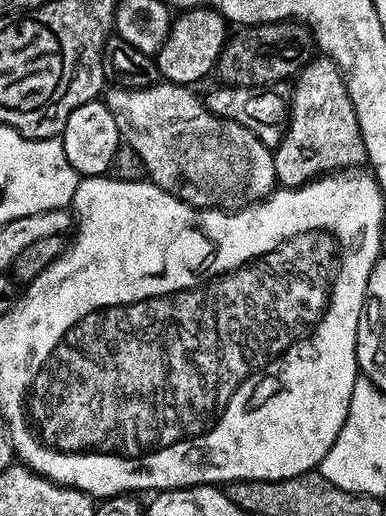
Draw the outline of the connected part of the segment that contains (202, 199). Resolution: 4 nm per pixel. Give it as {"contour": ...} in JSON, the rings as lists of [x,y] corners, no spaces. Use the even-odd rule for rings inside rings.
{"contour":[[[155,83],[144,89],[112,87],[103,94],[120,132],[123,144],[140,156],[152,184],[170,195],[182,199],[197,209],[236,207],[241,203],[263,201],[277,188],[276,159],[273,150],[261,139],[255,128],[228,121],[212,114],[200,97],[192,94],[191,88],[171,83]]]}

